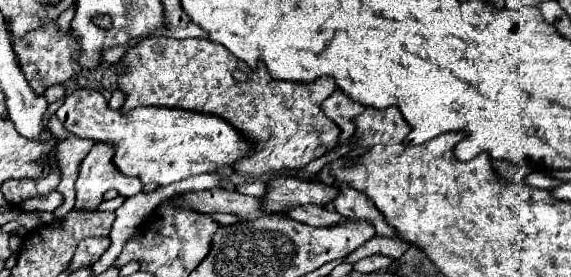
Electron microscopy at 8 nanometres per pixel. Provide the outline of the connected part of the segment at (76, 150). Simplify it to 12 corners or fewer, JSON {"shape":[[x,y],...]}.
{"shape":[[55,116],[47,126],[59,138],[57,158],[65,204],[53,214],[63,218],[75,206],[79,164],[89,140],[67,132]]}

